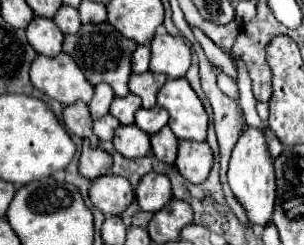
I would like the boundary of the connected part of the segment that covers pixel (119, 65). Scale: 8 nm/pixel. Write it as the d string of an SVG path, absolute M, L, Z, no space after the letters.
M110 22L86 24L76 34L64 36L64 52L74 58L78 68L84 72L86 80L90 84L100 84L100 82L110 84L116 96L126 96L130 92L128 90L128 78L132 74L130 60L136 46L138 44L134 40L124 38Z

